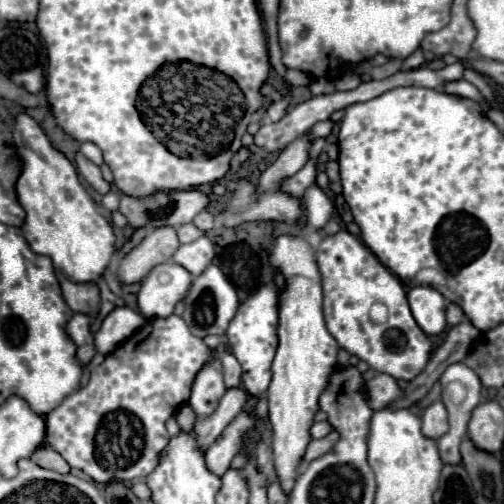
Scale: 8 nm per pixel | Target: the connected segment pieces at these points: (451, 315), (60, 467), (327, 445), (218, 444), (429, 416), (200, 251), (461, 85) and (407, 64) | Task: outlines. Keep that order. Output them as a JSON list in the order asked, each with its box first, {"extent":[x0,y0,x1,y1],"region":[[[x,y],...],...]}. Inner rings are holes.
[{"extent":[447,304,465,326],"region":[[[449,304],[449,306],[447,306],[447,324],[449,324],[449,326],[459,324],[463,318],[465,318],[465,312],[463,312],[457,304]]]},{"extent":[31,446,71,474],"region":[[[49,446],[37,448],[37,452],[31,456],[31,460],[33,460],[35,464],[41,464],[43,468],[55,470],[55,472],[59,472],[59,474],[69,474],[69,472],[71,472],[71,466],[65,462],[65,458],[63,458],[59,452],[55,452],[53,448],[49,448]]]},{"extent":[303,432,339,468],"region":[[[329,432],[325,438],[321,438],[321,440],[311,440],[309,442],[309,446],[307,446],[307,454],[305,454],[305,458],[303,458],[303,468],[311,462],[311,460],[315,460],[317,456],[323,456],[325,452],[329,452],[333,446],[335,446],[335,442],[339,440],[339,432]]]},{"extent":[205,412,255,476],"region":[[[241,412],[227,428],[225,432],[215,440],[213,446],[205,452],[205,466],[215,474],[223,476],[233,460],[233,456],[243,448],[243,438],[249,434],[255,426],[255,418],[247,412]]]},{"extent":[421,402,449,440],"region":[[[435,402],[431,404],[423,416],[421,416],[421,432],[431,438],[431,440],[439,440],[443,434],[447,434],[449,430],[449,422],[447,422],[447,408],[443,402]]]},{"extent":[173,236,215,276],"region":[[[199,236],[189,244],[181,244],[173,254],[173,262],[187,268],[193,276],[199,276],[215,258],[213,242],[207,236]]]},{"extent":[445,80,485,102],"region":[[[457,80],[457,82],[453,82],[453,84],[445,84],[445,92],[457,94],[457,96],[463,96],[463,98],[471,98],[471,100],[475,100],[475,102],[485,100],[485,98],[481,96],[481,92],[479,92],[471,82],[467,82],[467,80]]]},{"extent":[401,49,425,71],"region":[[[417,49],[413,54],[403,61],[401,70],[408,71],[414,68],[418,68],[425,63],[425,57],[421,49]]]}]

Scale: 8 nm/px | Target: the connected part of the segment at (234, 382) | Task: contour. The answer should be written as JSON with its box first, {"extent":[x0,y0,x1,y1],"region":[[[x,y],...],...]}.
{"extent":[221,352,241,388],"region":[[[229,352],[221,354],[221,364],[223,364],[223,382],[225,388],[237,388],[241,386],[241,366],[237,358]]]}

